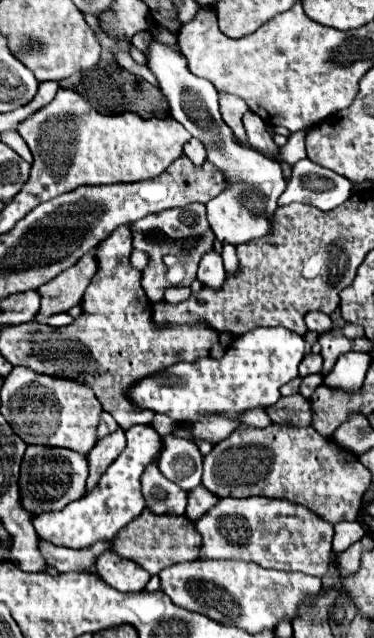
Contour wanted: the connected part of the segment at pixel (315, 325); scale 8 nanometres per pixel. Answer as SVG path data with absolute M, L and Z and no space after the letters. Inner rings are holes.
M309 312L309 314L305 316L305 324L307 324L309 330L319 332L319 334L333 330L333 322L331 322L331 318L329 318L327 314L321 314L321 312Z

